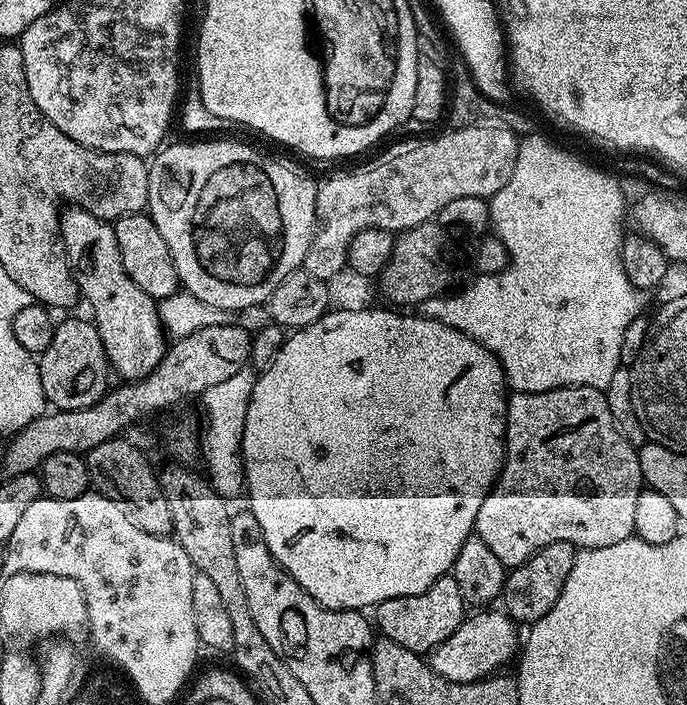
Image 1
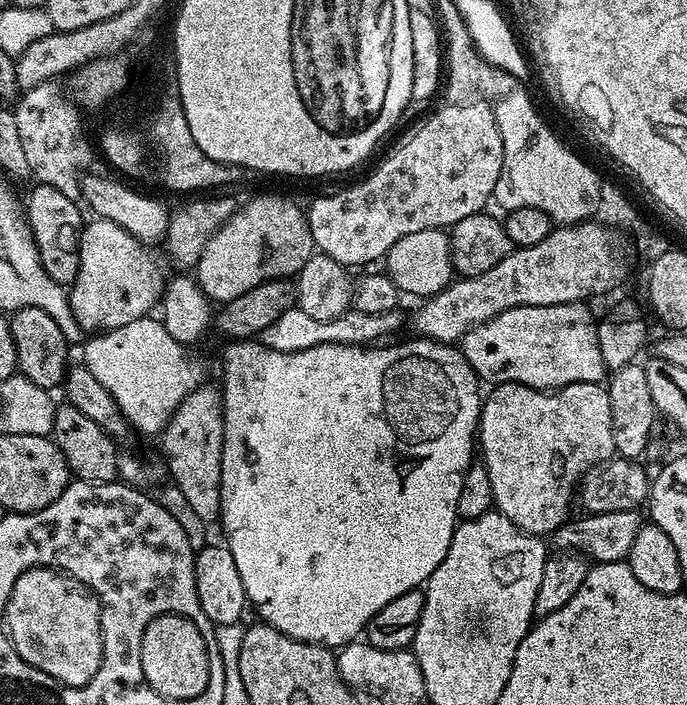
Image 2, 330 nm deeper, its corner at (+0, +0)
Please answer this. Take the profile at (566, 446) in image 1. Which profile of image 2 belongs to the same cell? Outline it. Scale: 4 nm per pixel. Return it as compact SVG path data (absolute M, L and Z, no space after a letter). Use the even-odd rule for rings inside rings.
M578 382L568 384L565 388L544 391L521 384L497 384L491 389L492 393L483 397L480 406L480 427L478 429L478 452L482 455L482 462L486 466L486 474L490 474L490 486L494 486L494 508L495 511L502 513L514 526L518 526L523 532L529 532L531 536L547 537L556 531L561 524L569 519L568 507L574 504L574 493L577 491L584 473L588 469L601 465L605 461L613 458L616 447L614 446L614 422L610 418L610 398L608 397L607 387L603 383L587 384Z

